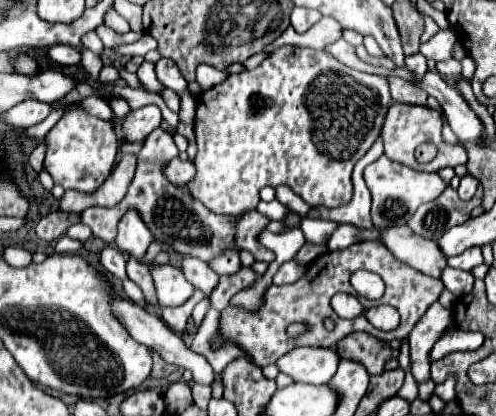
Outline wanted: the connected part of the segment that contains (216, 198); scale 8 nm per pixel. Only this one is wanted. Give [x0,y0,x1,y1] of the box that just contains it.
[188,46,390,214]

